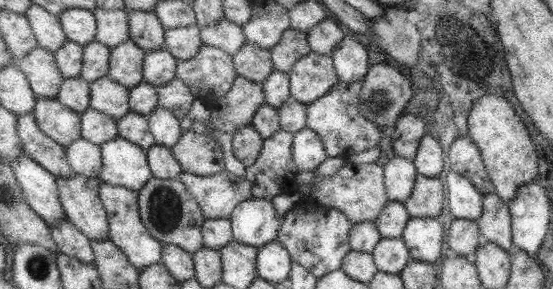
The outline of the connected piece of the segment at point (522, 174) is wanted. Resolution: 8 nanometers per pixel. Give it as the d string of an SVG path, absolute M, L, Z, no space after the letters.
M482 95L482 99L474 103L474 107L468 113L467 133L468 137L478 148L483 167L487 171L488 179L493 185L494 194L501 200L505 202L511 200L518 186L530 183L536 177L537 151L535 145L530 136L528 136L522 121L514 115L510 105L502 97L498 97L498 95Z

